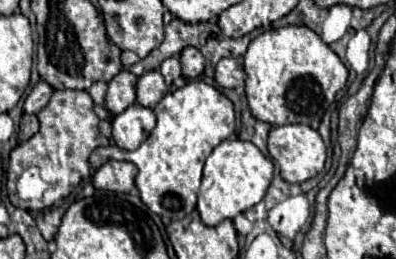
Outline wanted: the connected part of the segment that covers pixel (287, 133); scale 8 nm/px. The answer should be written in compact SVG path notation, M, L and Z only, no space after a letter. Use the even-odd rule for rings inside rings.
M286 124L286 126L274 126L270 130L268 138L268 154L278 162L280 174L290 184L300 184L304 180L314 178L324 170L326 162L326 146L316 130L304 124Z

